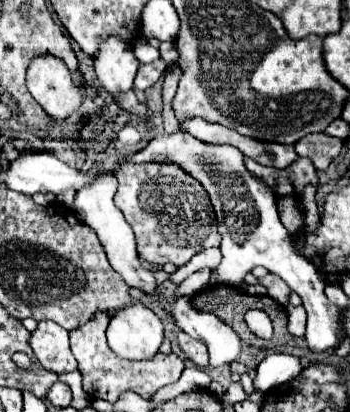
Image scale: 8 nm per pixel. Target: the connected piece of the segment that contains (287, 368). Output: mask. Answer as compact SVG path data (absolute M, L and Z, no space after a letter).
M285 353L267 355L257 367L257 377L253 379L253 389L257 393L267 393L269 389L273 389L277 385L283 385L283 383L295 379L295 375L299 375L299 371L301 371L301 363L297 357L285 355Z

